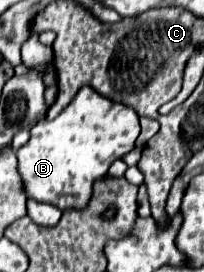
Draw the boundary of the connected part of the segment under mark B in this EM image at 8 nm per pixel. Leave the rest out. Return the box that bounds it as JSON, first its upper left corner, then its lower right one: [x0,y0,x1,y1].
[17,87,139,211]

